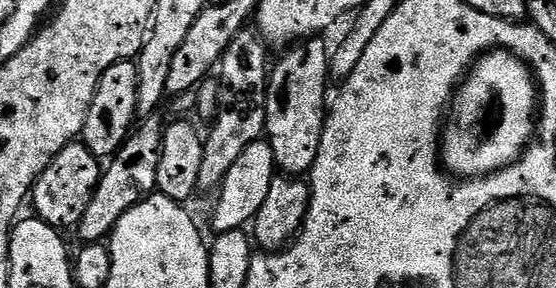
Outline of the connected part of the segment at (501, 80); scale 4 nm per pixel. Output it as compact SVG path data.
M501 50L485 55L474 66L463 86L467 90L459 108L464 118L467 119L468 126L477 128L477 133L467 128L449 127L445 132L447 140L443 160L448 170L455 175L473 178L499 170L522 154L535 130L537 92L530 70L519 59Z

